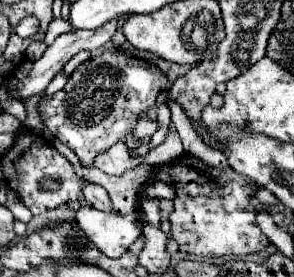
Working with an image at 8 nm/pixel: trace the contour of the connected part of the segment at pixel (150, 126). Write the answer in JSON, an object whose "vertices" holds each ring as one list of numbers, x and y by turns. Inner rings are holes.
{"vertices":[[141,118,133,130,135,136,139,136,143,142,147,142,155,132,159,130,159,122,151,120,151,118]]}

